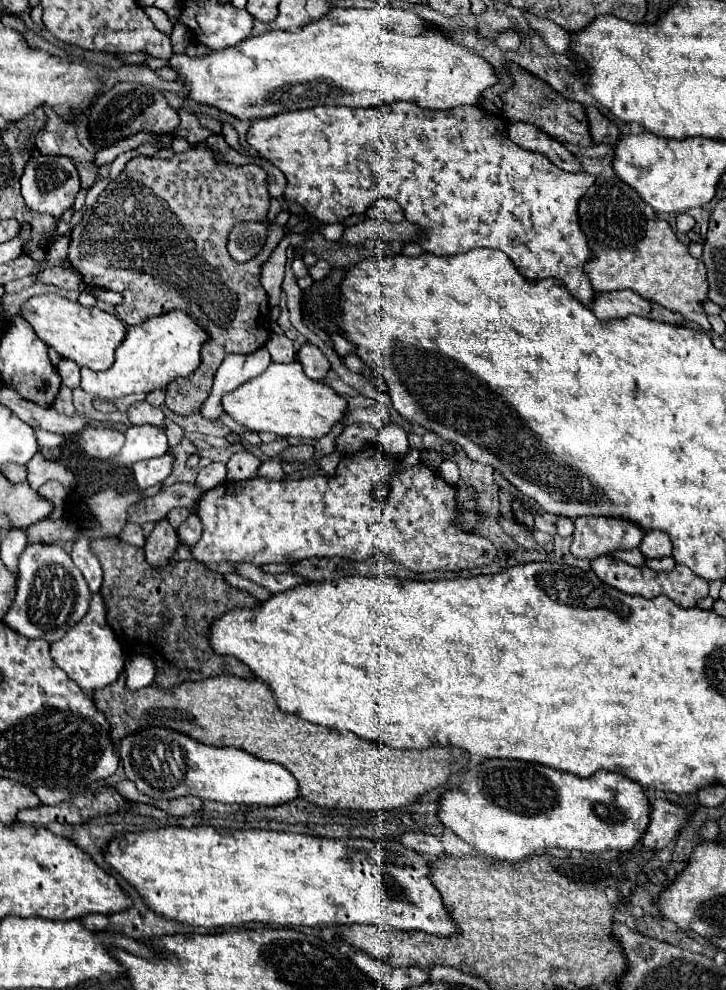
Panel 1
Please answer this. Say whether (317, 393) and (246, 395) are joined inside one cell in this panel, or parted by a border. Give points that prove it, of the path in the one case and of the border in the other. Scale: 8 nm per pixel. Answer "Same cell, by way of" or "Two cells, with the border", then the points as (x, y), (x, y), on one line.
Same cell, by way of (281, 403)

